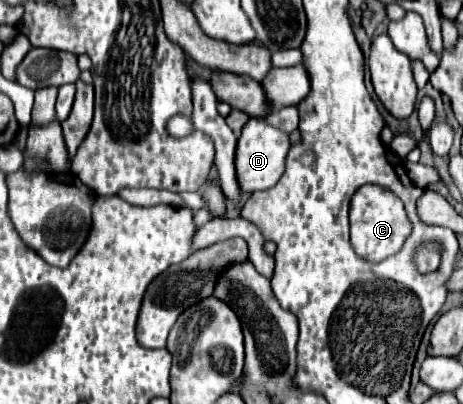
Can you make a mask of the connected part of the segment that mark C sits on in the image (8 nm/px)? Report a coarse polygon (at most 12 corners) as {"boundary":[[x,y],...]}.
{"boundary":[[360,186],[350,242],[368,262],[396,254],[412,224],[396,194]]}

